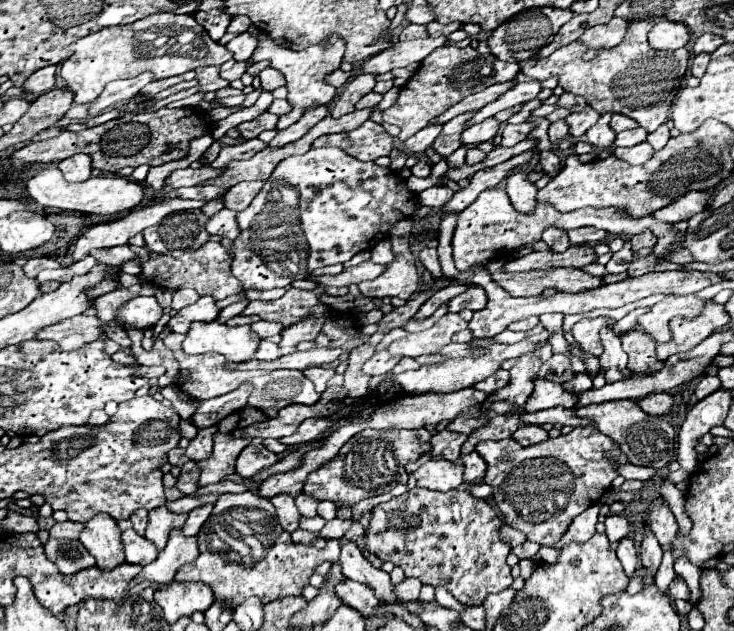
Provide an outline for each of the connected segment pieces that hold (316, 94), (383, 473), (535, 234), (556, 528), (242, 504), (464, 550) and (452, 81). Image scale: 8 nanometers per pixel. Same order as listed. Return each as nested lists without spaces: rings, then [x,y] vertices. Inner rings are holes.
[[[260,31],[260,35],[258,35],[258,47],[256,47],[252,59],[254,59],[254,61],[264,61],[264,59],[270,61],[270,65],[272,65],[274,69],[278,69],[278,71],[286,77],[288,103],[292,105],[292,111],[280,117],[276,129],[286,129],[286,127],[290,127],[292,123],[296,123],[308,107],[312,107],[312,105],[328,105],[328,103],[334,99],[336,89],[330,87],[330,85],[326,85],[326,83],[324,83],[324,77],[340,68],[344,49],[346,49],[346,47],[344,47],[344,41],[342,41],[338,35],[330,35],[328,41],[324,41],[324,43],[312,45],[312,47],[308,47],[308,49],[304,49],[304,51],[292,51],[292,49],[284,49],[284,47],[280,47],[280,45],[276,45],[276,43],[270,39],[270,35],[266,35],[264,31]]]
[[[426,427],[420,429],[364,429],[360,435],[354,435],[344,443],[340,453],[312,471],[304,483],[304,493],[316,499],[326,499],[332,503],[350,503],[356,505],[362,499],[388,493],[398,483],[406,483],[406,463],[418,461],[420,455],[430,451],[432,431]]]
[[[490,189],[490,191],[480,193],[480,197],[458,215],[458,225],[456,225],[454,239],[452,239],[454,263],[456,263],[458,271],[466,271],[474,265],[484,265],[490,259],[506,259],[518,247],[540,241],[544,229],[548,229],[548,227],[558,227],[558,229],[570,231],[570,229],[586,227],[586,225],[604,229],[612,235],[624,235],[624,237],[632,237],[642,231],[652,231],[658,237],[658,245],[654,247],[656,257],[666,259],[676,265],[688,265],[688,263],[696,261],[692,257],[692,253],[680,245],[684,241],[684,231],[674,231],[674,227],[670,223],[660,223],[660,221],[652,219],[652,215],[646,215],[644,219],[628,219],[628,215],[620,215],[620,211],[616,211],[616,207],[600,207],[600,209],[582,207],[582,209],[576,209],[570,213],[558,213],[556,209],[552,209],[544,203],[538,203],[534,215],[522,215],[512,207],[504,189]]]
[[[578,427],[568,435],[560,435],[556,439],[548,439],[532,447],[522,447],[514,439],[484,441],[476,447],[476,453],[488,465],[484,481],[492,487],[492,501],[496,503],[504,523],[522,531],[528,541],[534,541],[538,545],[548,545],[548,547],[560,541],[560,537],[566,533],[566,529],[570,527],[576,515],[580,515],[590,505],[594,505],[610,489],[610,483],[618,473],[614,465],[604,457],[604,453],[614,455],[620,463],[628,461],[626,455],[618,449],[618,445],[612,439],[608,439],[608,435],[600,433],[594,427]]]
[[[254,493],[220,495],[218,501],[214,503],[212,515],[198,533],[198,549],[200,549],[198,559],[182,567],[176,573],[176,581],[180,583],[202,581],[212,587],[216,599],[220,601],[224,599],[234,607],[248,597],[258,597],[266,605],[270,601],[288,595],[300,595],[302,589],[308,585],[314,567],[318,567],[324,561],[336,561],[340,557],[340,545],[336,539],[328,541],[326,549],[322,551],[308,545],[292,543],[290,533],[286,533],[280,527],[272,503]],[[218,535],[230,535],[240,543],[238,541],[234,545],[232,541],[226,543]]]
[[[416,487],[400,497],[390,499],[388,503],[380,503],[374,509],[370,529],[366,533],[366,547],[370,553],[380,557],[380,561],[392,561],[404,571],[406,577],[416,577],[424,585],[444,587],[464,605],[482,605],[486,595],[500,593],[512,583],[510,567],[506,563],[510,545],[498,537],[500,525],[502,521],[496,515],[494,507],[484,499],[472,497],[468,491],[456,489],[448,493],[436,493]]]
[[[440,47],[434,49],[422,63],[420,69],[414,73],[414,77],[400,89],[400,95],[392,107],[382,111],[382,119],[386,123],[398,125],[402,133],[398,135],[400,141],[412,137],[420,129],[424,129],[434,117],[442,115],[448,107],[456,105],[464,97],[482,91],[490,85],[504,83],[508,79],[514,79],[520,71],[518,63],[506,63],[496,59],[492,53],[478,53],[474,47]]]

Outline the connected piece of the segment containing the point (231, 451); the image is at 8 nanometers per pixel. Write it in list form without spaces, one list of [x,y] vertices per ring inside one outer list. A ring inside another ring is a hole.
[[[232,413],[218,423],[218,431],[214,435],[214,451],[212,457],[198,463],[202,467],[198,485],[210,485],[222,481],[222,477],[234,473],[234,463],[240,451],[250,443],[250,439],[234,439],[232,433],[238,429],[240,413]]]

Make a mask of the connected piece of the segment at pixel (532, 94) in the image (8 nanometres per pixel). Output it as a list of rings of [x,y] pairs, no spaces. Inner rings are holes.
[[[528,81],[528,83],[518,83],[516,87],[512,87],[510,91],[506,91],[500,99],[496,99],[496,101],[492,101],[492,103],[488,103],[488,105],[484,105],[470,121],[468,121],[468,125],[466,127],[470,127],[470,125],[476,125],[476,123],[480,123],[480,121],[484,121],[484,119],[488,119],[488,117],[494,117],[498,111],[502,111],[502,109],[510,109],[510,107],[514,107],[514,105],[522,105],[522,103],[526,103],[526,101],[530,101],[530,99],[536,99],[536,95],[540,93],[540,81]]]

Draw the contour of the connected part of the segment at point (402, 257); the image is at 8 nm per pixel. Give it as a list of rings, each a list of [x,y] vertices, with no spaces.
[[[410,219],[399,221],[391,231],[392,251],[396,253],[394,261],[386,265],[384,273],[372,281],[360,283],[360,293],[370,299],[400,297],[410,299],[420,289],[420,275],[410,249],[409,233],[412,228]]]

